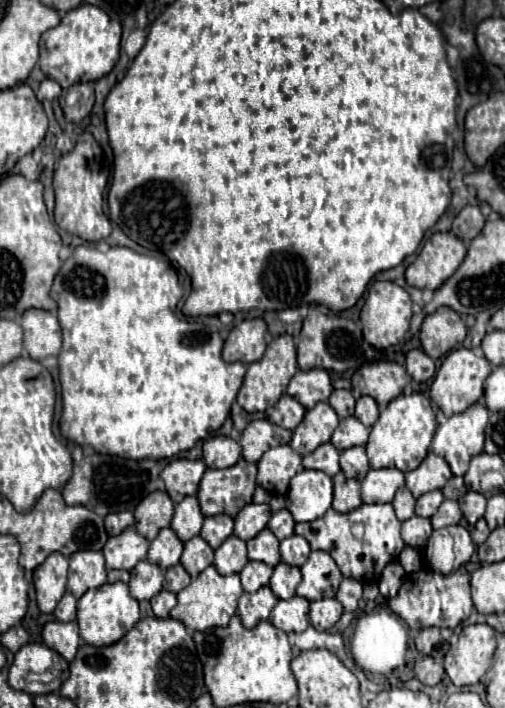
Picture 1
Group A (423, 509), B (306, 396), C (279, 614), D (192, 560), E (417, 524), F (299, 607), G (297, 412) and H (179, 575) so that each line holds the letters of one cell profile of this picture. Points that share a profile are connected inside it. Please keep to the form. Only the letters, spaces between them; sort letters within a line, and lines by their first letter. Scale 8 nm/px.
A
B
C F
D
E
G
H

